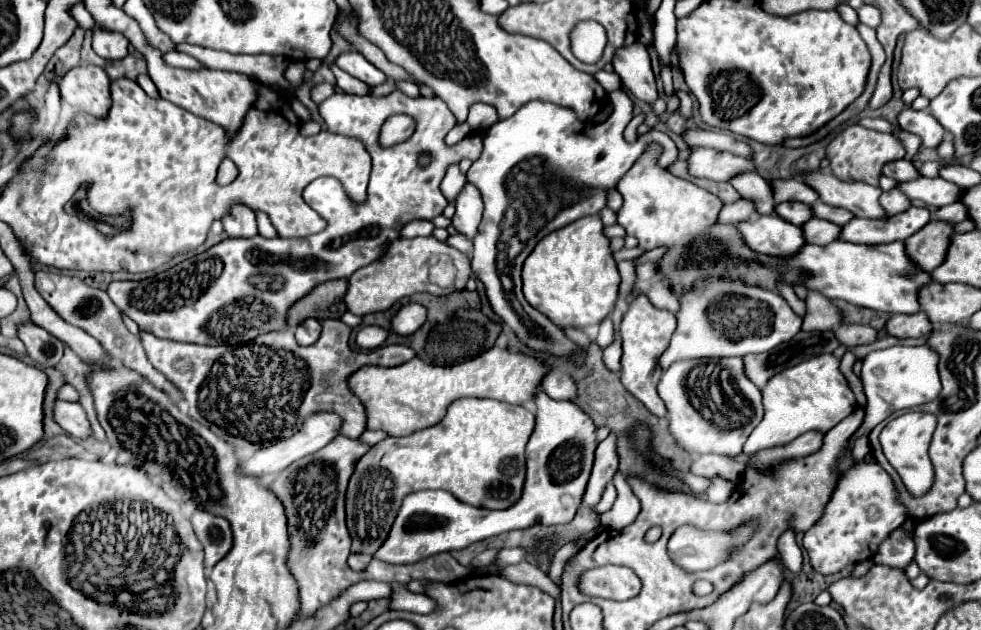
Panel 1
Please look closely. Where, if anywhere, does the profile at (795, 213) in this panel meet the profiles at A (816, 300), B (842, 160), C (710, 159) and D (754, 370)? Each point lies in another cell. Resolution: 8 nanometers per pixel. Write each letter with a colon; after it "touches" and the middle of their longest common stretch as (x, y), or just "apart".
A: apart
B: apart
C: apart
D: apart

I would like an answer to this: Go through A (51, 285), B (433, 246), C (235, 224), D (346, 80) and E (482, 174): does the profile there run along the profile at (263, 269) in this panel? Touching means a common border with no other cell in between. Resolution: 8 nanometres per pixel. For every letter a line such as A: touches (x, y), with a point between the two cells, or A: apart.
A: touches (113, 301)
B: touches (377, 259)
C: touches (243, 237)
D: touches (356, 94)
E: touches (482, 147)

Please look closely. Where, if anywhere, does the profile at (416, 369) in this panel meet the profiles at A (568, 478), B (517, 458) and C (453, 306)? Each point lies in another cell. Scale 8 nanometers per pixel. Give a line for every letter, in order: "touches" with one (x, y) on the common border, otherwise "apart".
A: touches (535, 394)
B: touches (451, 403)
C: touches (453, 364)

